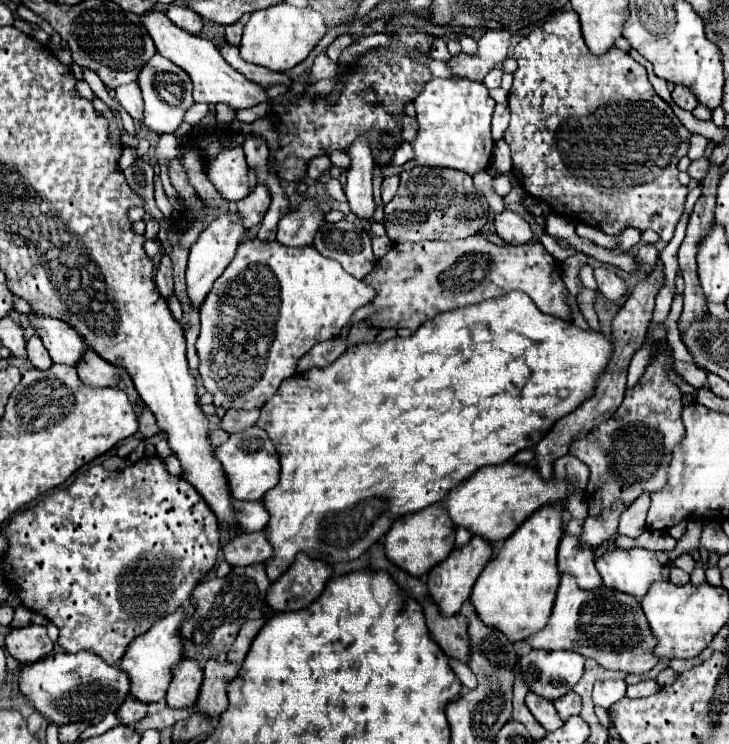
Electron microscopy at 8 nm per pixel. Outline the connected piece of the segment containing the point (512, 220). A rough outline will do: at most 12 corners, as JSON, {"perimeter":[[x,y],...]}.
{"perimeter":[[515,212],[495,214],[495,230],[507,244],[533,240],[529,224]]}

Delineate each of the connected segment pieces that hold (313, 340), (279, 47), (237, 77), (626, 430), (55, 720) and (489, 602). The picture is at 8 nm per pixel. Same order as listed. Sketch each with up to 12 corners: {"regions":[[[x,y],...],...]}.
{"regions":[[[247,238],[201,306],[213,406],[261,408],[375,290]],[[287,2],[251,14],[239,52],[295,68],[325,36],[323,16]],[[143,14],[157,52],[193,80],[193,100],[251,108],[263,86],[235,72],[217,46]],[[669,346],[569,448],[589,514],[667,484],[683,438]],[[91,652],[25,664],[19,692],[51,724],[101,722],[129,678]],[[549,504],[473,586],[479,620],[509,642],[551,616],[563,514]]]}

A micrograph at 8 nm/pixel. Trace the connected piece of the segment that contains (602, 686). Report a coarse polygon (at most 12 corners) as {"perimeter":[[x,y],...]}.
{"perimeter":[[603,680],[593,704],[609,708],[625,696],[625,680]]}

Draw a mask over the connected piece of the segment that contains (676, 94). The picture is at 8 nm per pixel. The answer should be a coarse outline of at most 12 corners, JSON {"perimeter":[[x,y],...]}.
{"perimeter":[[675,86],[671,98],[679,108],[693,112],[697,108],[693,92]]}

